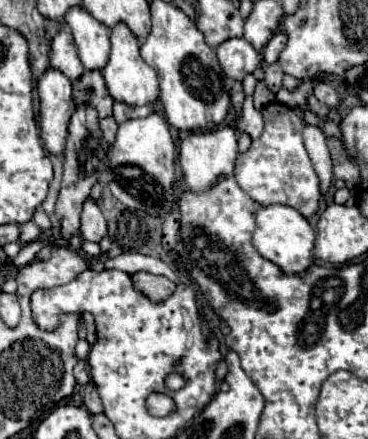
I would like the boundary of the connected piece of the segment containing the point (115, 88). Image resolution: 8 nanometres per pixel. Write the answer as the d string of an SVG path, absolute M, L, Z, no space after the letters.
M117 23L111 27L111 51L109 61L103 67L103 77L107 83L107 89L115 101L125 101L129 105L147 105L159 99L159 83L157 73L141 59L139 55L139 39L131 33L131 29L125 23Z

